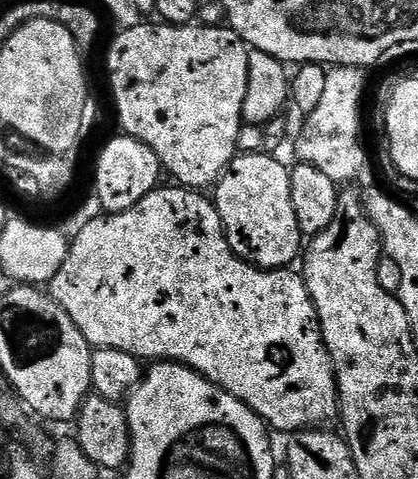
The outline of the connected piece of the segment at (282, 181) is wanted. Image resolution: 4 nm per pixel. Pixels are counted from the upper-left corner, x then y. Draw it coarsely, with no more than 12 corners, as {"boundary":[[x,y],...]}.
{"boundary":[[236,154],[213,188],[235,256],[290,268],[305,237],[288,164]]}

